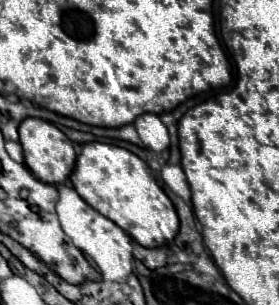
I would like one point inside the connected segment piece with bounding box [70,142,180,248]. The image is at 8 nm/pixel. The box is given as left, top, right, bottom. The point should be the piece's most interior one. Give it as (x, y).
(117, 183)

